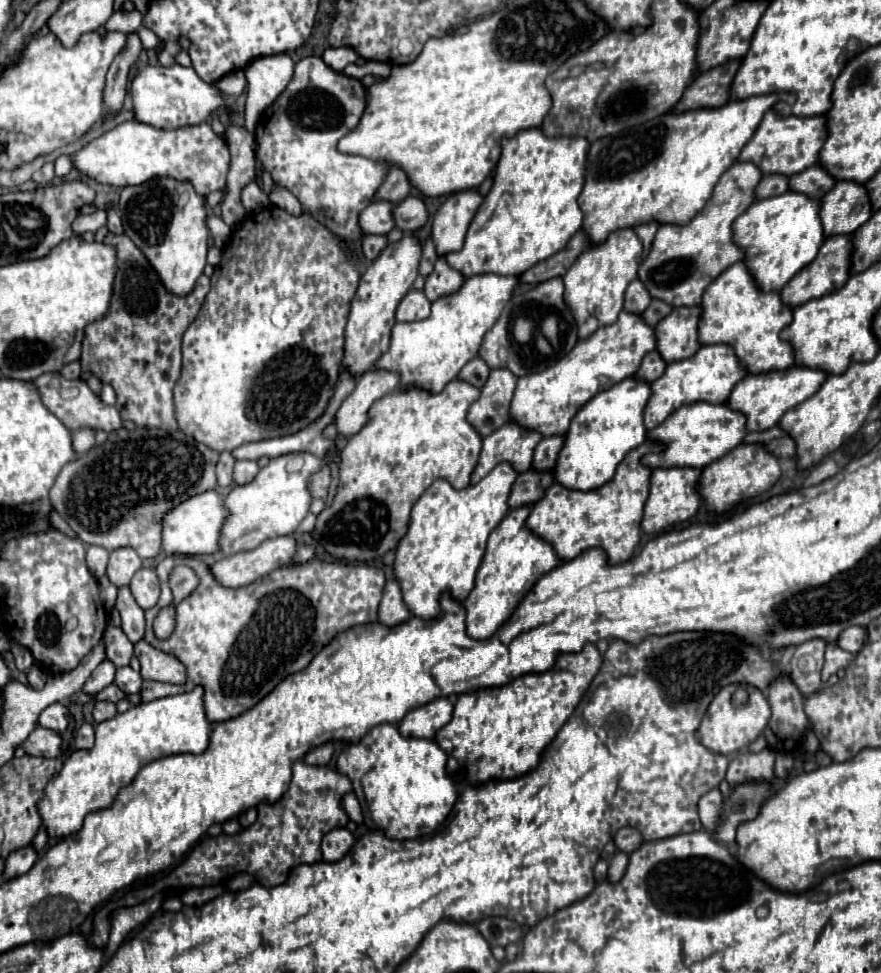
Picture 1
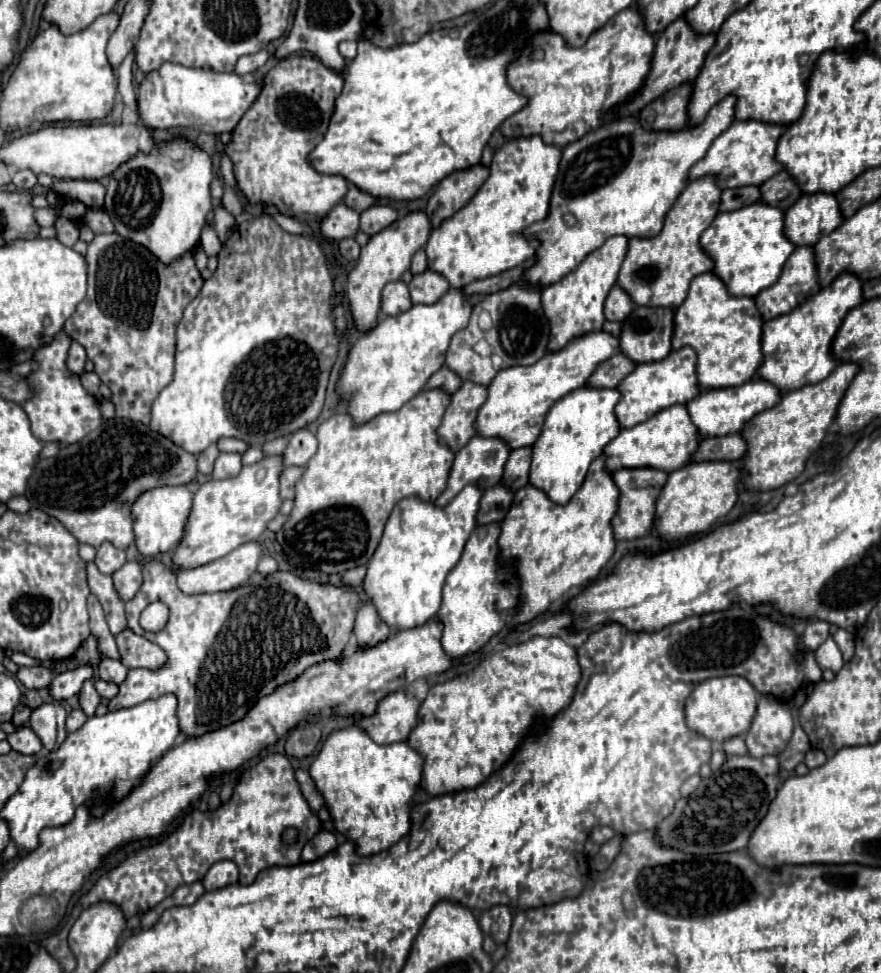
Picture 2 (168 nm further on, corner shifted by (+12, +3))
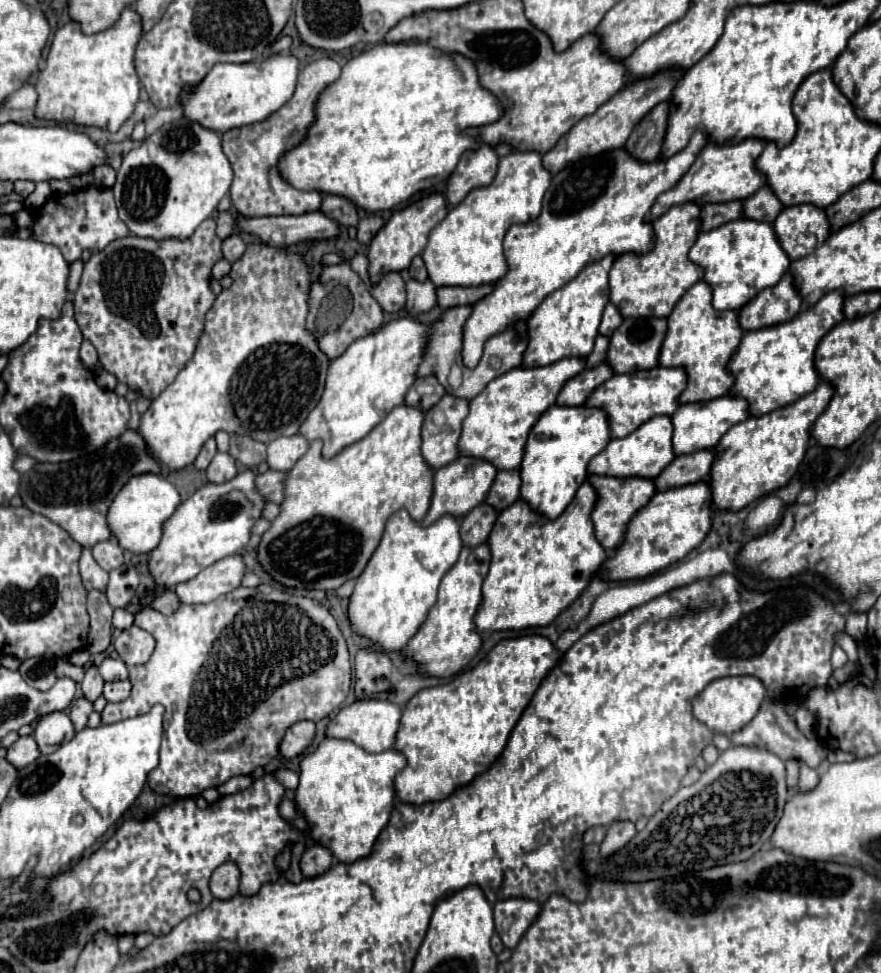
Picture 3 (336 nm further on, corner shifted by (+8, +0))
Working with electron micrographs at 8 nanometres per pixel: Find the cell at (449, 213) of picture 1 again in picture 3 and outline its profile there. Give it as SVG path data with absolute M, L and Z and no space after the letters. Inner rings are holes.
M480 144L476 150L466 150L452 172L448 186L446 186L446 198L450 208L456 206L470 190L488 186L498 168L498 154L492 146Z

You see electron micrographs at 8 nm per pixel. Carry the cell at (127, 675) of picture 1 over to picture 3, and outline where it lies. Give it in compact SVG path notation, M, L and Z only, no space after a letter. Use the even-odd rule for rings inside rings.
M104 658L104 662L98 666L98 670L100 670L100 674L102 674L102 678L106 680L106 682L112 682L112 680L126 680L128 678L128 668L126 668L126 664L120 660L120 658Z

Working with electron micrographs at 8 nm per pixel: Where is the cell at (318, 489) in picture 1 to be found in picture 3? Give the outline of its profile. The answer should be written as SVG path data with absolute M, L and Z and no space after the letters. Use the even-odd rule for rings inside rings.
M264 472L256 476L256 490L262 494L264 500L268 502L276 502L280 504L280 500L284 498L282 490L284 490L284 472Z

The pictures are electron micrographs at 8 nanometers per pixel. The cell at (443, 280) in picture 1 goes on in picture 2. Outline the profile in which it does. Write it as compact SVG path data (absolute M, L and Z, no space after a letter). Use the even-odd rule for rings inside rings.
M430 269L414 275L414 279L410 281L410 295L414 303L436 303L448 289L450 283L446 281L446 277Z

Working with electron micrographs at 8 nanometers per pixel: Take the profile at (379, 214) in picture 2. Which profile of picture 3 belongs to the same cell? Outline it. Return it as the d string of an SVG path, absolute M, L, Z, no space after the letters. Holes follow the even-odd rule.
M366 216L360 220L358 224L358 234L356 234L356 240L362 244L362 246L368 246L370 240L376 236L376 232L384 226L384 220L380 216Z

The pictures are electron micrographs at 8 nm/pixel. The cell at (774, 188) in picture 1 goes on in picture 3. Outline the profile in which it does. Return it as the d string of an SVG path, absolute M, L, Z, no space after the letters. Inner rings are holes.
M724 202L724 204L704 204L700 208L700 230L708 232L726 222L738 220L742 216L742 202Z

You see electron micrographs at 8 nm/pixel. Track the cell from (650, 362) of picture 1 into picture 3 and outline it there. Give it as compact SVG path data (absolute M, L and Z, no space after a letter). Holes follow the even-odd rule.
M602 362L600 366L592 368L592 370L582 370L580 374L576 374L574 378L570 378L568 382L564 382L556 404L558 406L580 406L586 402L586 398L592 394L592 390L596 386L600 386L604 380L608 380L612 376L612 368Z

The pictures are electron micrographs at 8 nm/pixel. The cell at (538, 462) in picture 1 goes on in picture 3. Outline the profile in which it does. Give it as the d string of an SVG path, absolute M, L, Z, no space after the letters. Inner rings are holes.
M500 470L486 496L486 504L490 504L494 510L502 512L504 508L512 506L518 498L520 498L520 472L518 470Z

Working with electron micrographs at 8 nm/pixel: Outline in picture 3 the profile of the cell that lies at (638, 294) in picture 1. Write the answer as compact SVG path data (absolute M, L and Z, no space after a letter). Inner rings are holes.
M608 304L608 306L604 308L604 314L602 314L602 322L600 322L598 332L600 332L602 336L610 336L620 324L622 324L622 316L620 316L618 308L616 308L614 304Z

